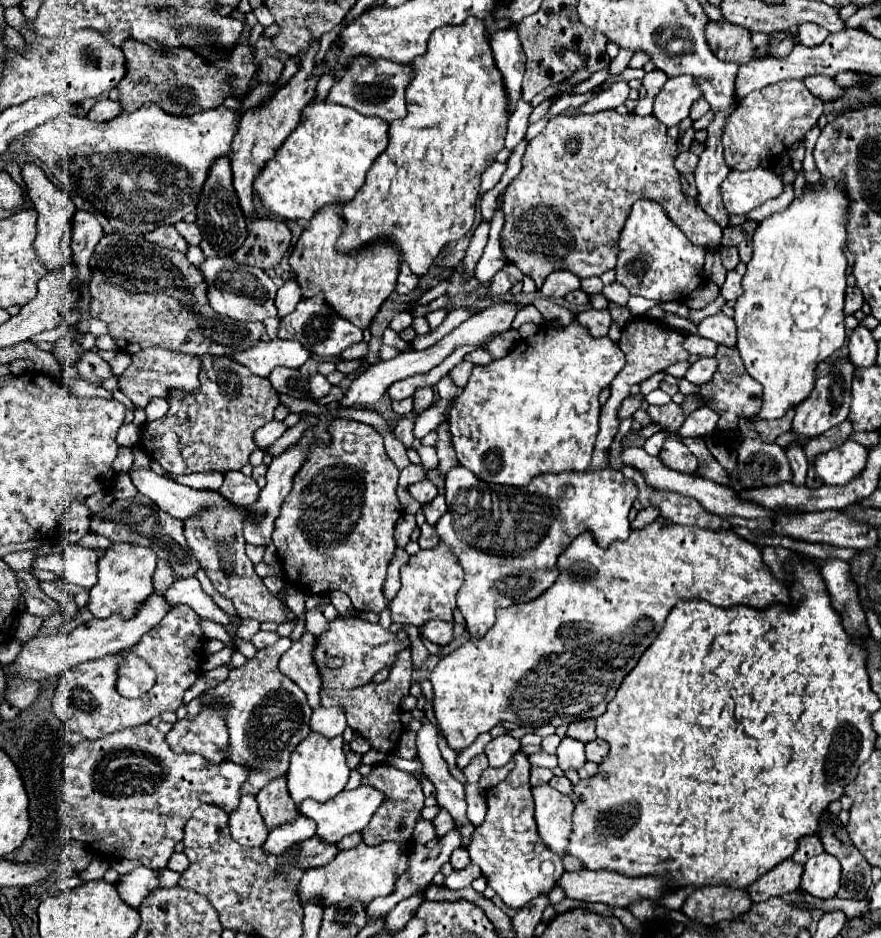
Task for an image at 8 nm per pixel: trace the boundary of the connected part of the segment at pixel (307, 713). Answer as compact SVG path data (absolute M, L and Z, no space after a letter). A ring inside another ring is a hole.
M283 637L275 645L261 649L255 659L233 669L223 683L207 689L201 697L203 707L219 703L225 709L221 715L225 715L225 725L229 727L227 761L249 767L249 779L245 787L241 787L241 795L257 795L271 779L283 777L289 767L291 751L311 733L311 707L305 693L277 669L281 655L289 647L291 639ZM279 679L285 679L281 687Z

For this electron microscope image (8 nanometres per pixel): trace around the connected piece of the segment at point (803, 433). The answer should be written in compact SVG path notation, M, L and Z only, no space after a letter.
M835 359L833 365L835 367L829 375L825 375L823 379L817 379L815 389L809 395L809 399L805 399L803 403L799 403L795 407L791 433L797 437L797 441L793 441L793 443L799 443L801 437L813 439L817 435L823 435L827 429L831 429L831 427L835 427L835 425L839 425L841 421L847 419L849 403L851 403L851 379L853 379L855 365L849 359Z

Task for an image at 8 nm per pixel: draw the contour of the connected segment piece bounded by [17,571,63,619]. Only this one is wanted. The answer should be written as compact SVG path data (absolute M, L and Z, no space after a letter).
M19 571L17 573L17 579L19 579L19 585L23 589L23 595L25 595L25 603L27 603L27 613L31 615L37 615L41 619L47 619L55 613L61 613L63 615L63 609L59 605L59 601L47 597L39 585L37 585L37 579L29 573L29 571Z

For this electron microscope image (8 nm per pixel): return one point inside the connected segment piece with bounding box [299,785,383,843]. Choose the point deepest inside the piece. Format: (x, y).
(351, 811)

